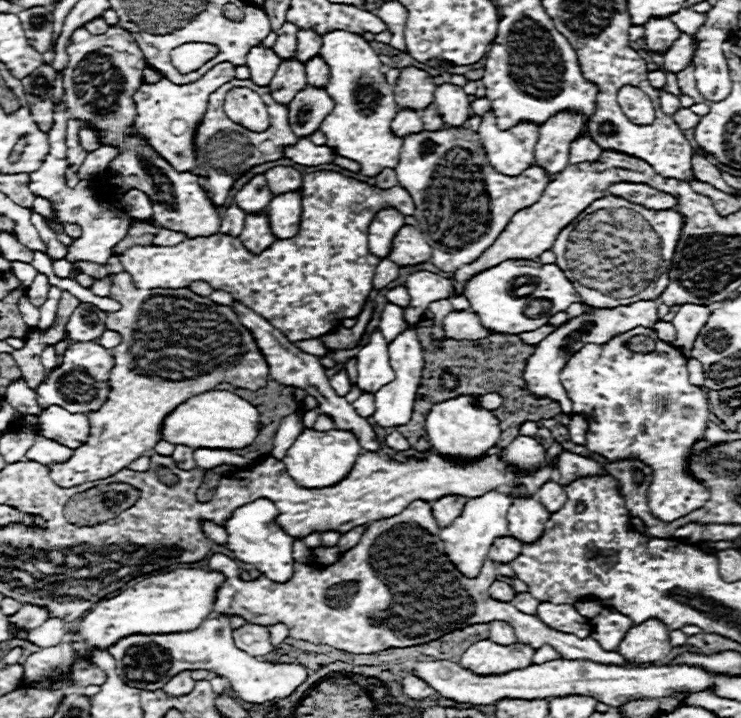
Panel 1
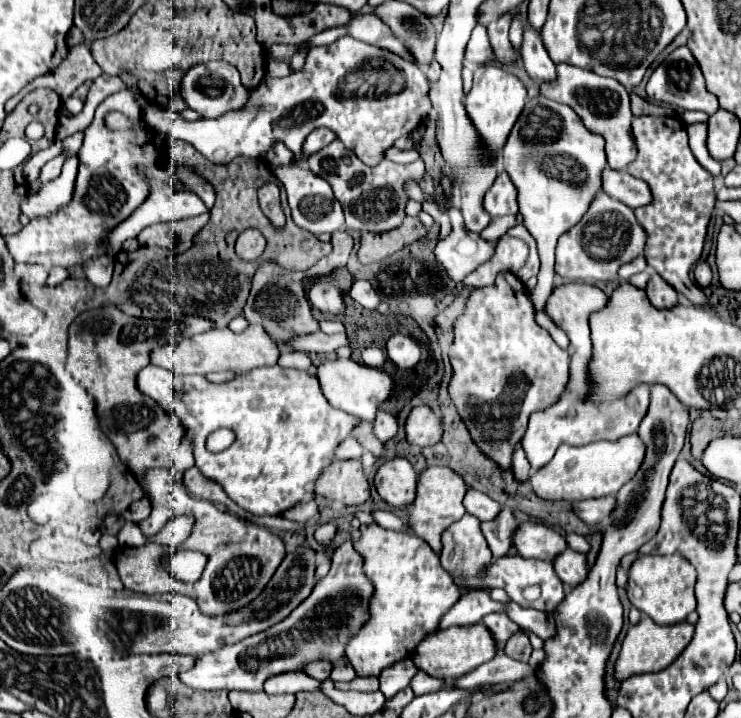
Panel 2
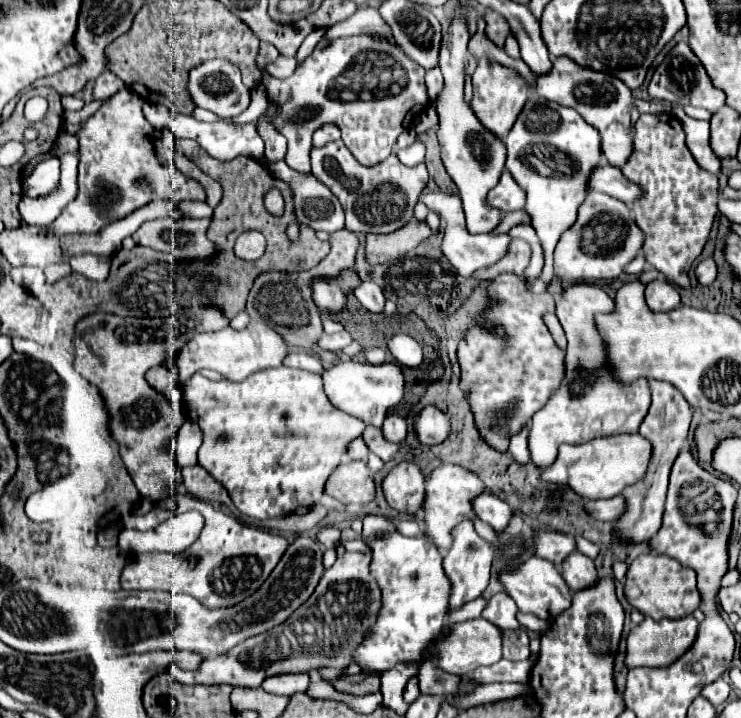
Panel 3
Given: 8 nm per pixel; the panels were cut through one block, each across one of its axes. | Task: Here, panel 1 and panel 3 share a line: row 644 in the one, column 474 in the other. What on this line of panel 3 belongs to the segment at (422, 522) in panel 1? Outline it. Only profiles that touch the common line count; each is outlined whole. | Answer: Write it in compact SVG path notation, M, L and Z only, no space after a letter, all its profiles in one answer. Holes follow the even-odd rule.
M500 274L490 286L490 296L492 308L486 316L508 332L508 342L492 332L472 328L458 346L462 368L460 386L466 390L480 434L484 434L496 450L506 452L510 436L528 424L560 384L564 376L564 352L554 344L542 320L544 312L554 312L554 298L539 277L531 284L514 274ZM462 522L460 526L456 526L456 532L452 532L452 534L454 534L454 544L452 544L448 556L444 558L444 570L446 570L446 576L452 584L450 598L448 598L448 608L456 610L462 604L482 596L482 592L486 590L486 586L490 582L490 566L492 566L494 554L492 554L492 548L488 546L488 542L484 542L474 532L472 522ZM470 544L476 544L476 548L470 548Z

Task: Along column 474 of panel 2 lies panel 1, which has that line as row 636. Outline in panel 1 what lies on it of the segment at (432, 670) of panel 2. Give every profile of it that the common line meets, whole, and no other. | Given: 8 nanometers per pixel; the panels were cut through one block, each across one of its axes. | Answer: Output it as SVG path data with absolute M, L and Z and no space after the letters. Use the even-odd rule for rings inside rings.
M648 620L632 626L616 650L630 664L642 666L660 662L672 650L672 646L668 644L668 630L658 620Z

